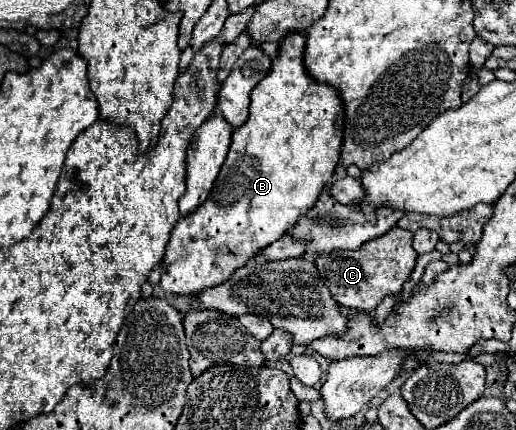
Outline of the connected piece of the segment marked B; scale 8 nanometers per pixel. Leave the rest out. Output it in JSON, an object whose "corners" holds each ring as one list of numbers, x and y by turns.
{"corners":[[290,32,288,36,282,38,280,48,278,48,278,56,272,60,272,68,270,72,264,76,262,82,256,84,256,88,250,94,250,118,246,120,246,124,242,124,240,128,234,130,232,134,232,144,228,150,228,158,216,178,216,184,212,188,212,194,208,196,208,200,192,214,184,216,178,220,178,224,172,230,172,238,170,244,166,248,166,256,164,256,164,264,162,264,162,280,160,286,164,292,172,292,172,294,182,294,182,296,190,296,196,292,202,292,208,286,216,286,222,284,224,280,230,278,230,274,236,268,242,268,256,252,260,252,262,248,266,248,268,244,272,244,274,240,282,238,286,234,286,230,292,228,292,224,296,222,296,218,300,214,304,214,308,208,314,206,314,202,318,200,320,190,328,184,328,180,334,174,334,168,340,160,340,152,342,152,342,128,344,128,344,104,342,104,342,96,338,96,338,92,334,92,334,88,330,88,330,84,322,84,318,80,314,80,306,68,304,68,304,52,306,52,306,34,304,32]]}

